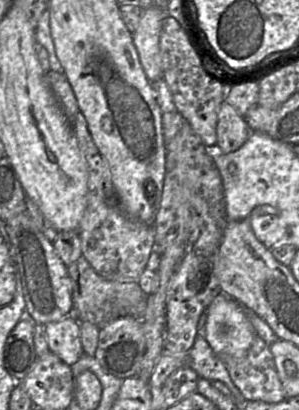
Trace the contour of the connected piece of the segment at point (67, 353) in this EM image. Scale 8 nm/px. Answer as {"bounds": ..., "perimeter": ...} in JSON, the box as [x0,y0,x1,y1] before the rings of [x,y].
{"bounds":[44,315,84,367],"perimeter":[[[69,315],[44,327],[49,350],[71,367],[84,353],[79,321],[74,315]]]}

